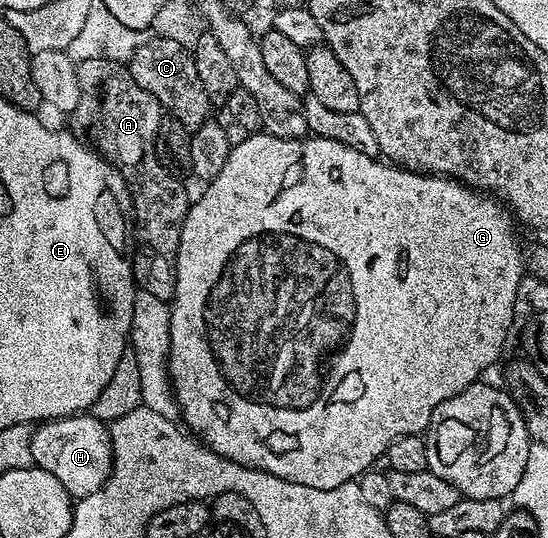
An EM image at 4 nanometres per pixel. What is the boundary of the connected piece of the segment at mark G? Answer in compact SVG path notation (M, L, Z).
M252 132L242 144L232 147L230 156L226 160L222 172L214 176L212 182L203 187L200 199L193 201L188 208L188 214L182 224L182 236L178 244L176 257L176 283L174 296L170 303L170 352L168 353L168 379L172 382L172 391L176 403L180 405L180 418L183 425L205 446L218 452L218 456L226 456L226 460L234 460L243 466L258 468L278 476L282 480L290 480L294 484L304 484L309 488L330 489L359 479L365 470L373 469L376 462L387 455L390 444L398 436L407 434L423 435L430 424L430 416L438 404L450 400L467 386L479 382L485 377L484 373L495 364L508 342L508 333L512 330L512 317L516 314L516 302L520 292L520 282L526 277L526 258L520 254L520 242L512 231L514 218L511 213L495 197L484 192L477 192L451 178L417 172L412 168L401 168L396 164L389 164L379 157L363 154L338 140L326 140L315 136L303 138L276 138L273 134Z

